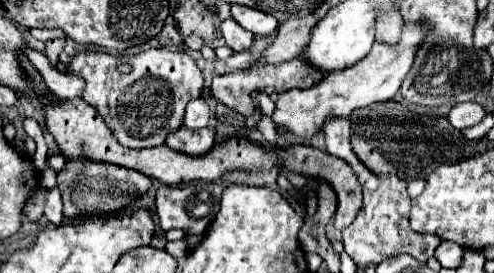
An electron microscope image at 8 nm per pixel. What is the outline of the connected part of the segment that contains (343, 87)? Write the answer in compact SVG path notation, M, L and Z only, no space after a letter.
M419 22L403 24L401 38L397 44L389 46L389 44L373 42L371 52L363 60L359 60L355 68L347 68L347 72L335 72L335 76L327 76L327 80L319 80L319 84L313 84L307 90L295 88L277 96L275 112L271 116L273 124L281 126L289 134L309 140L323 130L327 118L349 118L359 108L371 106L375 102L393 100L401 82L411 70L423 42L425 42L423 24Z

